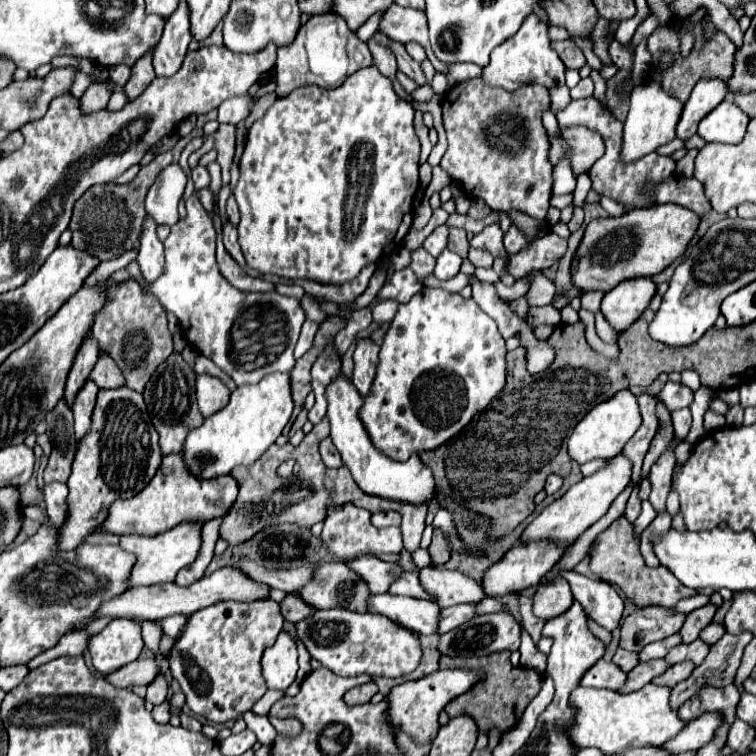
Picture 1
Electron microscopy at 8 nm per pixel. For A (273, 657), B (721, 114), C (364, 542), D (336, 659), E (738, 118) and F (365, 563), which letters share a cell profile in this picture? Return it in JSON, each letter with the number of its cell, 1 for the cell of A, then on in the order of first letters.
{"A":1,"B":2,"C":3,"D":4,"E":2,"F":5}

